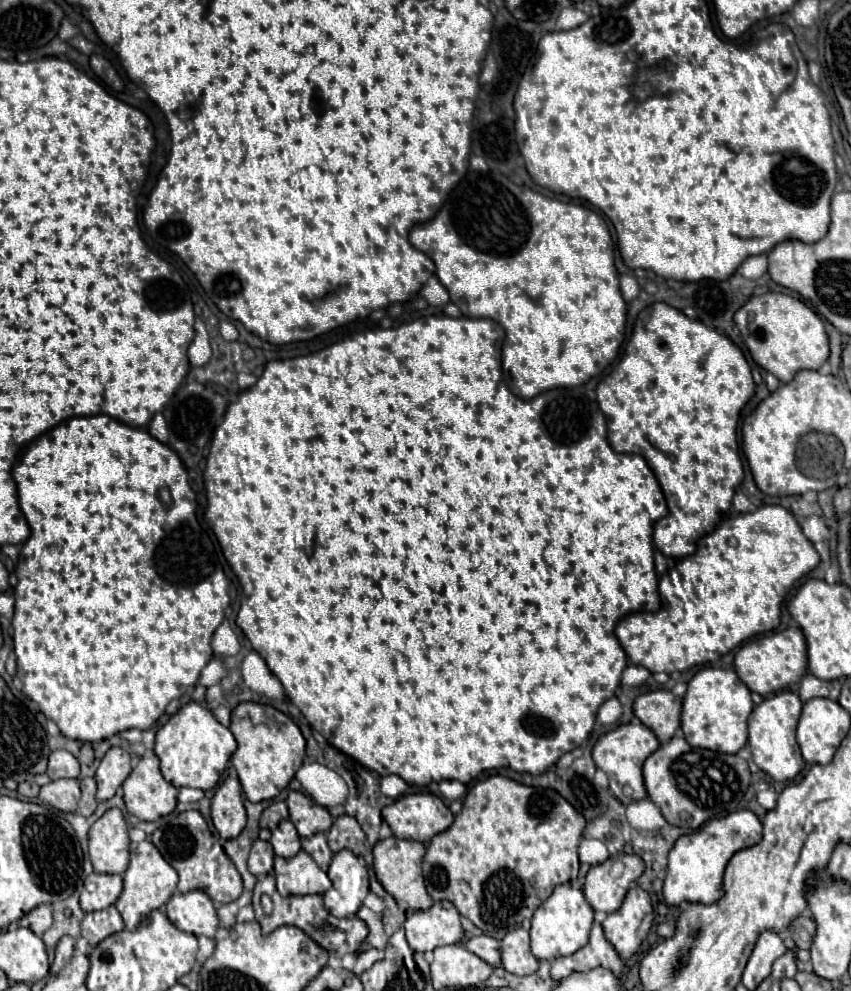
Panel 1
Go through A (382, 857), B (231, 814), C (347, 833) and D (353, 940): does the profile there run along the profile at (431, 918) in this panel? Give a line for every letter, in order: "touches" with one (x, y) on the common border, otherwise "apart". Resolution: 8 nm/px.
A: touches (420, 910)
B: apart
C: apart
D: apart

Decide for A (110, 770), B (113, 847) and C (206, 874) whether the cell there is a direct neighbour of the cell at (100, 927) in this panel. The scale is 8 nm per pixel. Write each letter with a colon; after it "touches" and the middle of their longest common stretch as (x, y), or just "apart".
A: apart
B: apart
C: apart

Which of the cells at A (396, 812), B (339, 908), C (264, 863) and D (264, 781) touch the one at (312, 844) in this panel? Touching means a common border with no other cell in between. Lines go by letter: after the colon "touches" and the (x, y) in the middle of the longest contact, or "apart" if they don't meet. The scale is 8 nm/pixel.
A: apart
B: touches (330, 862)
C: apart
D: apart

